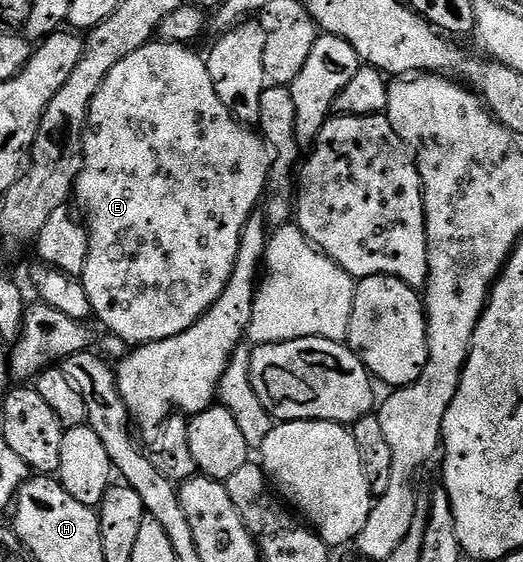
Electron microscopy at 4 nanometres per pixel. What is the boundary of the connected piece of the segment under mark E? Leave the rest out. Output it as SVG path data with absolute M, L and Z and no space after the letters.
M156 39L141 46L141 50L133 50L133 54L121 58L121 62L109 70L105 82L101 82L101 90L97 90L87 115L87 129L83 131L83 168L75 180L73 193L74 203L79 203L87 215L85 227L89 250L81 283L85 286L85 294L89 294L94 319L99 319L110 335L121 338L128 346L152 344L189 330L189 326L199 321L214 306L217 298L221 298L235 269L245 222L256 211L255 203L258 205L264 199L267 187L273 157L268 143L258 131L236 120L221 102L210 78L206 59L202 55L199 57L193 49L185 44L170 44Z

